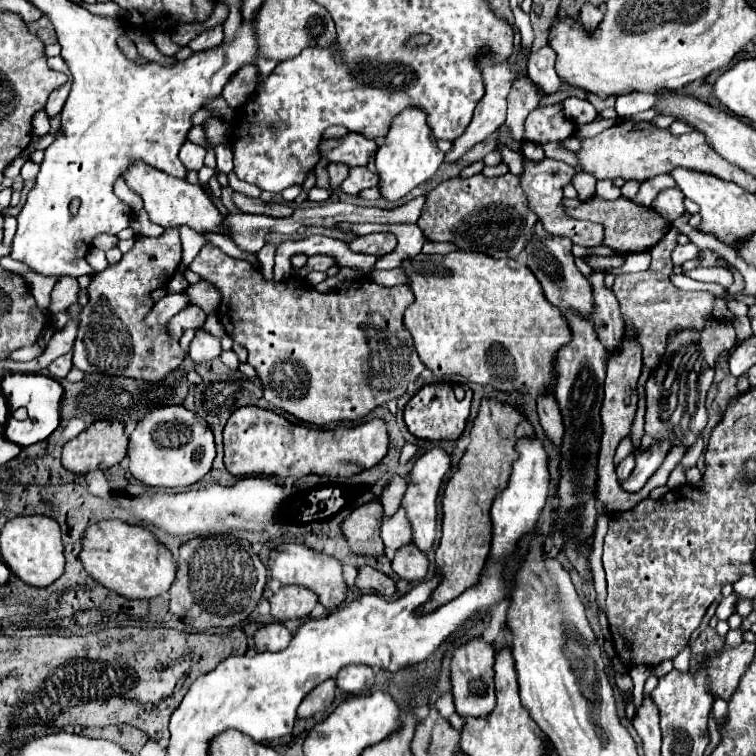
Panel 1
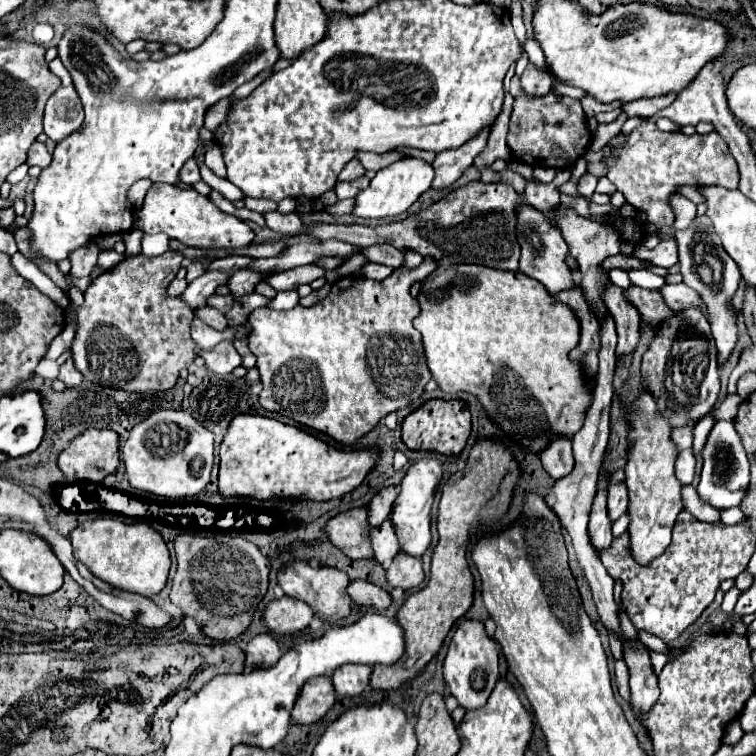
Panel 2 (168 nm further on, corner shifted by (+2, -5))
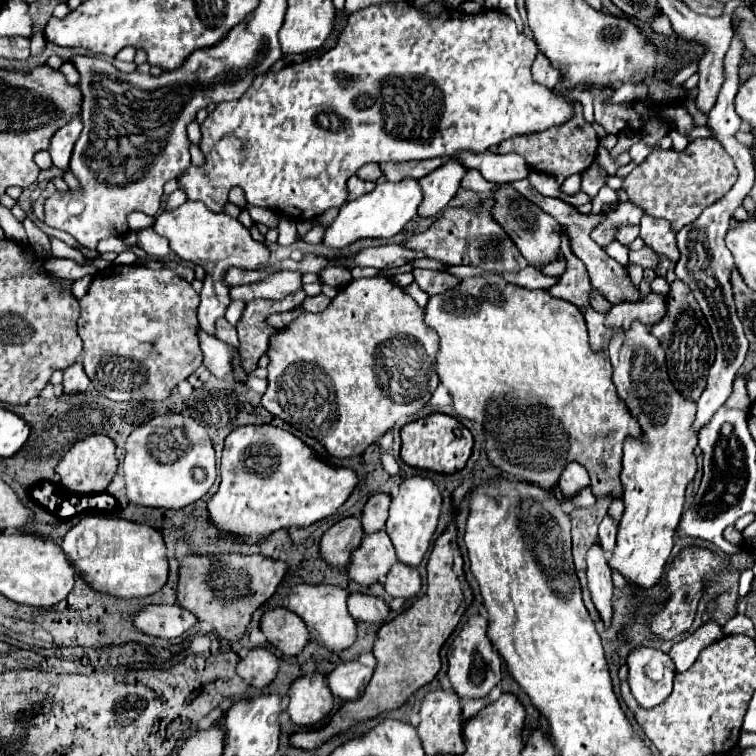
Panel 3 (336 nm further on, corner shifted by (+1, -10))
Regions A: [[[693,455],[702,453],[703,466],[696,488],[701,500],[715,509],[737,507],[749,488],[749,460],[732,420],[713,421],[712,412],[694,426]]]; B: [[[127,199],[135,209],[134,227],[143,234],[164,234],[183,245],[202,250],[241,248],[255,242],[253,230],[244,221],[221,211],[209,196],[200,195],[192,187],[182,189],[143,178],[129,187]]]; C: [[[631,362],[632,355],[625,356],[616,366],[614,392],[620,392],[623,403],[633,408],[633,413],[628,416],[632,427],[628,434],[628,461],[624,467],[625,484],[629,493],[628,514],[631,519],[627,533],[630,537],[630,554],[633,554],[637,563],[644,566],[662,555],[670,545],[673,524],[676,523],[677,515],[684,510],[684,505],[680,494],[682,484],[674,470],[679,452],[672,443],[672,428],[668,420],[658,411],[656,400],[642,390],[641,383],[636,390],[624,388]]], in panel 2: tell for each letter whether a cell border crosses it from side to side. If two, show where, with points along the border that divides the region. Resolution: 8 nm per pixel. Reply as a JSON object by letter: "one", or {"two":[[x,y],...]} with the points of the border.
{"A":{"two":[[714,422],[708,432],[701,452]]},"B":{"two":[[152,182],[144,194],[142,204],[135,210]]},"C":"one"}

